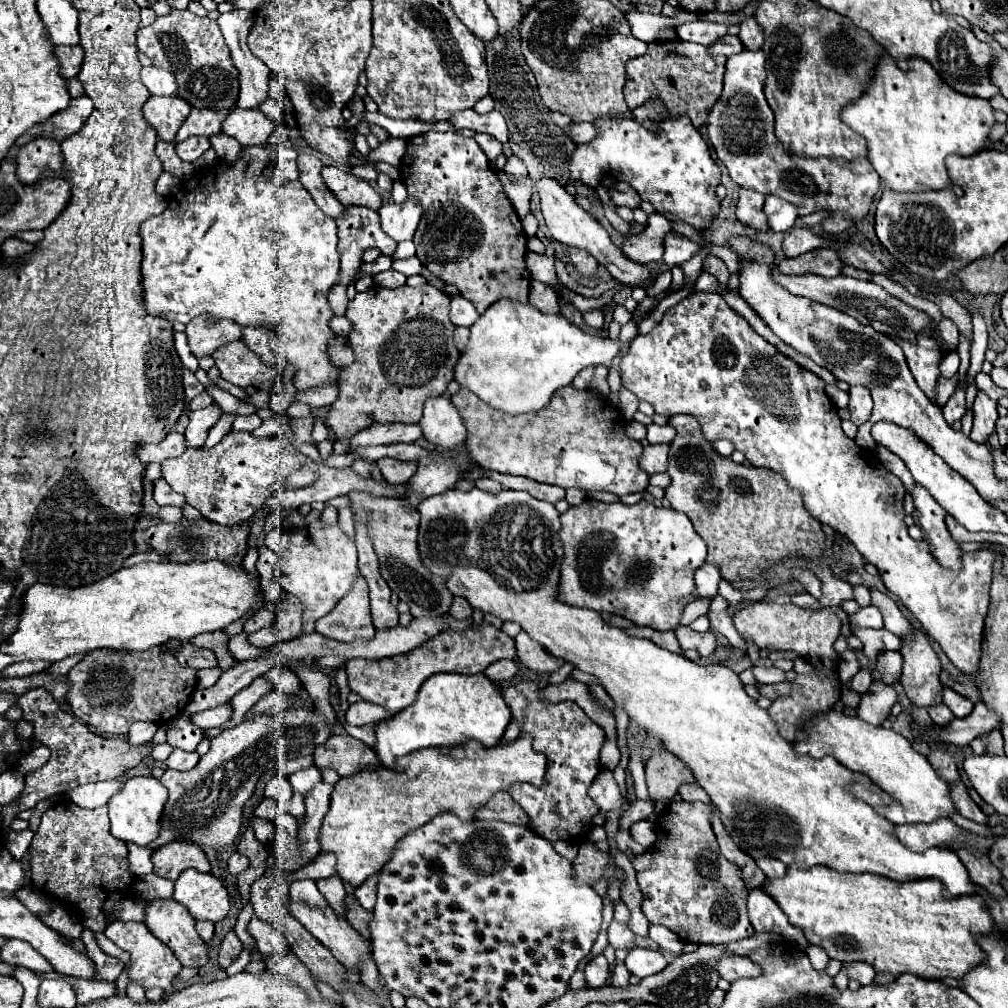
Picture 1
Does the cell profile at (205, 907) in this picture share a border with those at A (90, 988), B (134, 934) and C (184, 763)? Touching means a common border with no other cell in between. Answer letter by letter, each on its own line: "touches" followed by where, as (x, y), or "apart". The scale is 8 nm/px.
A: apart
B: apart
C: apart

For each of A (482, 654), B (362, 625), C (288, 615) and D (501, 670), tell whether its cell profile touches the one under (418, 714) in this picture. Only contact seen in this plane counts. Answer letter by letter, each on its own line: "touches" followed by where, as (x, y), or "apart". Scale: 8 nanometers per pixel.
A: touches (426, 679)
B: apart
C: apart
D: touches (489, 679)

